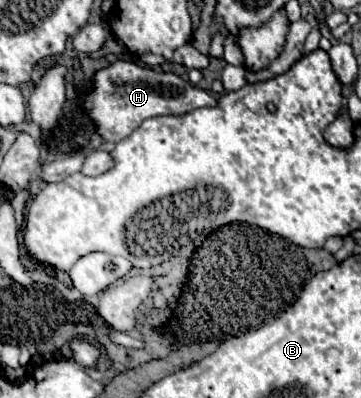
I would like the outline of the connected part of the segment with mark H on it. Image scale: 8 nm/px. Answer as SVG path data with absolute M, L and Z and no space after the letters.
M123 61L109 65L107 69L101 69L93 77L95 89L85 95L81 101L85 113L97 123L97 133L113 143L123 141L127 135L131 135L145 119L155 115L167 115L167 113L183 113L197 107L215 107L217 101L207 91L183 81L175 73L155 73L149 67L141 67L135 61Z

